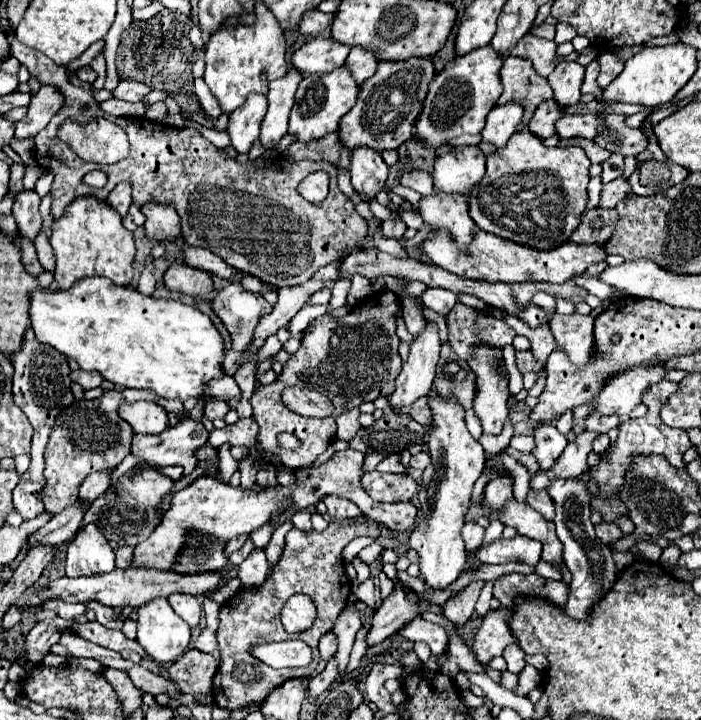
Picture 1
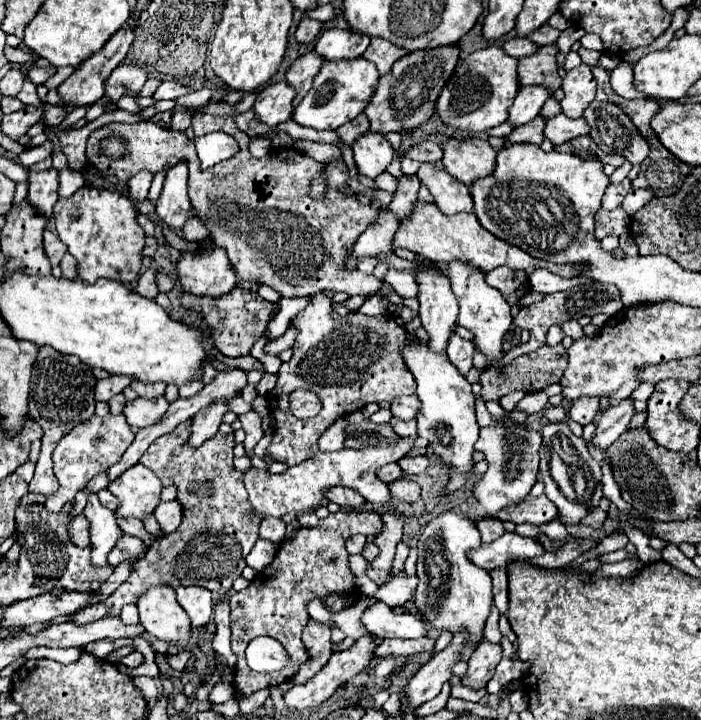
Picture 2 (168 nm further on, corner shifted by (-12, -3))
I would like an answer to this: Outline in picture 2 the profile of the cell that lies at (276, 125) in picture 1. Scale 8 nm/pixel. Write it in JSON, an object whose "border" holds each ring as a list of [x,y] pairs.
{"border":[[[314,51],[302,55],[288,71],[286,71],[286,81],[290,83],[290,87],[294,87],[296,97],[292,101],[292,107],[296,107],[300,103],[300,99],[304,99],[304,95],[310,91],[314,77],[318,75],[320,67],[322,67],[324,59],[320,55],[316,55]]]}

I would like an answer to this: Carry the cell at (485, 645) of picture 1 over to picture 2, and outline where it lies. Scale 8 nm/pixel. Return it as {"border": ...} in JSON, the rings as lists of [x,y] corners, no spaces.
{"border":[[[482,641],[468,659],[468,675],[462,679],[462,683],[472,689],[484,687],[494,677],[500,659],[502,659],[502,645]]]}

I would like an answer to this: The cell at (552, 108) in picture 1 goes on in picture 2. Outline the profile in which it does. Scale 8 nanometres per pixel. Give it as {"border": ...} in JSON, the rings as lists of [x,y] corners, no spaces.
{"border":[[[538,115],[534,121],[530,121],[522,127],[516,127],[506,139],[508,139],[508,143],[534,143],[534,145],[540,145],[544,141],[544,123],[546,123],[546,117]]]}

